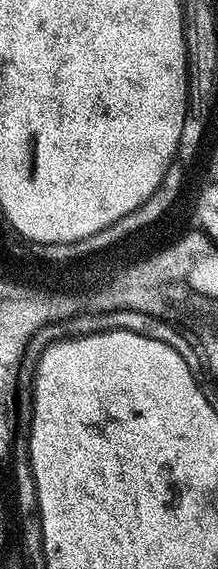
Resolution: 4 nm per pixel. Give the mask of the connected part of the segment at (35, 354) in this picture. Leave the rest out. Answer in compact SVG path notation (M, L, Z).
M126 308L89 310L76 315L70 315L70 317L62 319L60 322L52 322L42 329L36 330L30 340L30 344L26 348L24 359L20 361L20 381L18 386L24 393L21 393L18 398L17 423L21 427L26 428L32 422L32 395L28 391L31 391L32 388L36 361L40 359L40 354L48 346L49 342L59 341L63 337L80 337L82 335L97 334L98 332L114 332L115 330L118 332L134 332L138 336L150 336L150 340L162 340L162 344L170 344L170 348L174 348L174 352L178 352L178 356L182 356L182 360L186 360L186 364L194 372L199 371L199 366L200 368L202 366L202 354L194 345L193 339L185 331L171 326L169 322L158 320L158 316L146 316L145 312L134 312Z

